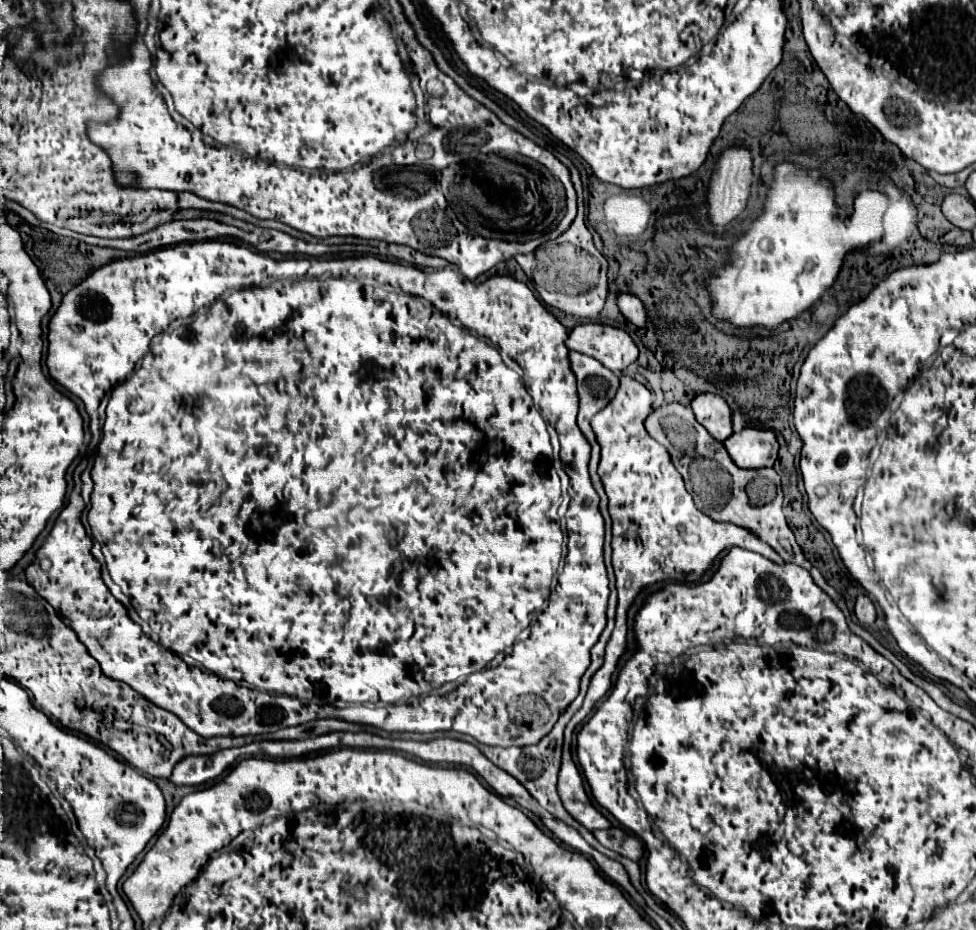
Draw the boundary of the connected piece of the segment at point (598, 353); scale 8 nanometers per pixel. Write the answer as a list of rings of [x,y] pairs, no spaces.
[[[594,322],[578,324],[570,332],[566,346],[570,350],[596,358],[616,374],[620,374],[620,370],[624,370],[638,358],[638,346],[624,330]]]

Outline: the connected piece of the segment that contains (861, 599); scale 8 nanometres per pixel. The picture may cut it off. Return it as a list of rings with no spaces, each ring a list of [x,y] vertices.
[[[858,596],[856,598],[854,612],[856,612],[856,618],[858,618],[858,622],[862,626],[870,626],[876,620],[876,608],[874,608],[874,604],[872,604],[872,600],[868,596]]]

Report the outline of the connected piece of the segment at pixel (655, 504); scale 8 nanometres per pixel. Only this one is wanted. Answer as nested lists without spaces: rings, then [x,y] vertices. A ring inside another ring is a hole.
[[[622,376],[620,390],[610,400],[610,404],[592,418],[592,428],[602,448],[602,458],[598,466],[598,476],[604,484],[606,496],[610,498],[610,516],[612,516],[612,566],[616,572],[618,604],[615,615],[615,627],[608,646],[602,668],[592,676],[588,694],[582,708],[572,716],[564,730],[564,750],[562,750],[562,768],[558,778],[558,794],[572,818],[576,818],[584,828],[610,828],[610,822],[592,806],[590,798],[584,792],[582,776],[572,760],[572,734],[576,726],[590,714],[594,704],[606,696],[612,686],[612,672],[626,648],[628,631],[627,612],[634,596],[648,584],[662,580],[698,580],[712,564],[712,560],[726,548],[740,546],[752,552],[758,552],[776,564],[784,560],[762,540],[756,540],[748,530],[734,524],[718,524],[704,516],[692,502],[692,496],[686,492],[680,474],[674,470],[674,464],[668,456],[668,450],[662,444],[656,444],[644,428],[644,420],[652,412],[652,392],[636,382],[634,378]],[[636,526],[640,538],[628,540],[624,532]]]

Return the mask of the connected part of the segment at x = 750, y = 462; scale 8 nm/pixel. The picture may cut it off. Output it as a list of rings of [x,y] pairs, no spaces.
[[[744,428],[724,440],[724,446],[734,464],[740,468],[774,466],[780,448],[776,434],[762,428]]]

